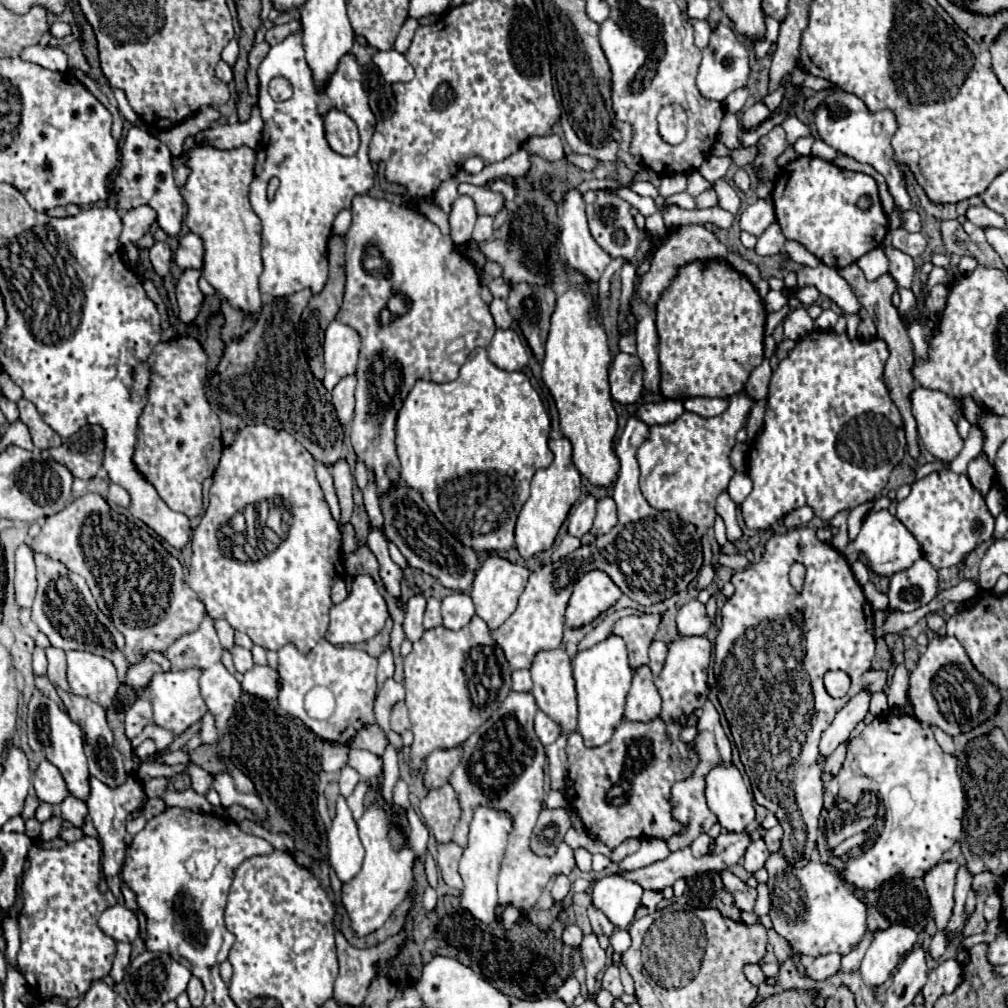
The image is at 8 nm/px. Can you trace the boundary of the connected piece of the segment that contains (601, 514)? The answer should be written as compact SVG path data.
M604 496L598 500L598 514L592 526L592 532L596 536L606 534L610 528L614 528L618 522L618 512L616 512L616 502L610 496Z

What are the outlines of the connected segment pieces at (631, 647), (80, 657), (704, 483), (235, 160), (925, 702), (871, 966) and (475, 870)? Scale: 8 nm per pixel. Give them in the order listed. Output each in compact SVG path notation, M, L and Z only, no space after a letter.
M662 614L624 616L614 624L614 634L620 634L628 646L628 660L632 668L648 664L648 646L662 620Z
M66 652L68 684L78 696L86 696L108 708L118 690L118 674L110 660L92 652Z
M740 390L738 394L734 394L728 400L726 412L716 418L696 418L696 414L684 412L672 424L650 426L648 440L636 452L636 460L640 464L640 490L642 490L644 498L648 500L648 504L656 510L676 510L680 514L680 518L684 518L686 522L692 522L698 530L712 528L714 518L716 518L716 512L714 512L716 498L722 492L726 492L728 482L734 476L730 452L736 444L736 432L748 424L754 402L756 400L746 390Z
M202 144L194 146L188 154L184 152L190 176L182 188L186 204L186 226L198 234L204 242L204 266L202 276L230 302L230 306L258 312L260 290L258 278L262 274L260 260L260 220L252 212L248 192L254 178L256 152L240 146L232 150L218 150Z
M934 636L928 642L926 652L910 670L908 702L916 720L936 726L948 736L958 736L990 720L1002 704L1002 694L998 686L974 668L966 650L954 636Z
M892 924L884 930L874 932L874 940L868 946L860 966L864 982L870 986L884 984L900 960L912 950L916 938L918 932L904 924Z
M478 806L474 810L472 822L470 822L470 834L468 844L464 846L464 854L460 860L460 876L464 880L464 890L460 896L460 904L480 922L490 924L496 920L494 908L498 904L496 896L496 884L498 884L498 872L502 866L502 860L506 856L506 844L508 834L512 830L512 814L506 810L496 810L490 806Z

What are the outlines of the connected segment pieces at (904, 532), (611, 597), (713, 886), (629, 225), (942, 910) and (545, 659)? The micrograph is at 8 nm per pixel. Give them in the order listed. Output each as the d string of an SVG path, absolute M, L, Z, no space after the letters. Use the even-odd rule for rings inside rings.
M870 510L862 522L862 530L858 534L858 538L854 542L848 544L848 548L844 550L848 562L856 560L856 554L864 554L870 562L870 568L880 574L880 576L892 576L894 572L906 570L908 566L912 566L912 562L916 562L916 558L922 556L920 544L916 542L916 538L908 532L908 528L896 518L892 516L888 510Z
M602 570L586 572L574 586L566 610L568 626L582 626L592 622L600 612L610 608L622 596L620 588Z
M704 872L688 878L684 900L696 908L718 908L724 916L740 920L740 908L734 904L732 894L724 888L720 872Z
M588 190L584 194L584 202L588 206L588 226L596 242L600 242L600 246L604 246L604 250L608 250L608 254L612 254L614 258L624 256L626 260L636 260L634 264L638 266L644 254L650 252L650 242L648 242L648 234L636 228L634 218L630 214L632 206L608 190Z
M958 860L938 862L924 876L928 900L930 900L938 930L946 928L946 922L948 922L950 914L952 914L952 906L954 906L952 894L954 894L954 886L956 886L958 868L960 868Z
M564 648L556 650L540 650L532 660L532 694L536 698L536 704L542 712L546 712L550 718L556 718L560 722L562 732L570 734L576 730L576 688L574 688L574 674L572 674L572 658Z

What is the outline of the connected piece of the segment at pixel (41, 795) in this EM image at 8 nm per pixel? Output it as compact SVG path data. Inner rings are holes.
M42 760L34 772L34 790L38 800L48 804L60 804L70 794L60 770L48 760Z

